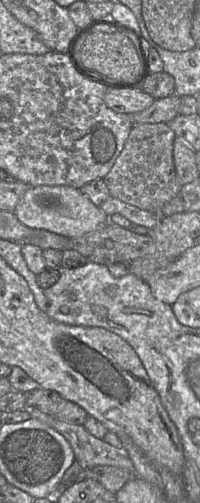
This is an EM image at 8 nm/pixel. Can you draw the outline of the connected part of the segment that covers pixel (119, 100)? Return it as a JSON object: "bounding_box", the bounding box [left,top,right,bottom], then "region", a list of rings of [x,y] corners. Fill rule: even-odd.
{"bounding_box":[105,87,154,115],"region":[[[105,87],[105,104],[117,113],[133,115],[148,108],[154,98],[142,89]]]}

